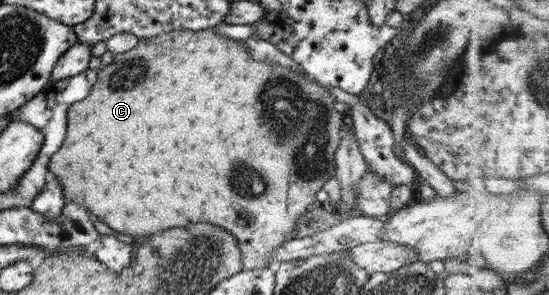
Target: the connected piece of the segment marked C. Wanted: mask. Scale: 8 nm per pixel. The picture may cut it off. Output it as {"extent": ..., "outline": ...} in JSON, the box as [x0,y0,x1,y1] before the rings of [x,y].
{"extent":[47,29,346,270],"outline":[[[206,29],[204,31],[172,30],[158,36],[139,39],[134,48],[113,55],[111,63],[102,66],[97,71],[96,82],[90,92],[78,102],[68,107],[66,112],[66,134],[58,150],[50,156],[47,172],[53,175],[64,190],[64,201],[82,204],[90,216],[102,220],[108,228],[120,234],[134,237],[136,234],[147,236],[154,232],[162,232],[168,228],[180,228],[194,222],[208,222],[220,226],[236,239],[240,251],[241,268],[244,270],[263,269],[270,267],[266,258],[272,250],[278,248],[284,240],[291,239],[295,222],[315,200],[316,191],[322,188],[326,179],[333,175],[335,168],[334,152],[339,143],[340,127],[346,122],[345,114],[332,109],[335,100],[317,82],[312,83],[302,75],[279,67],[277,64],[250,59],[248,51],[233,40],[219,33]]]}

